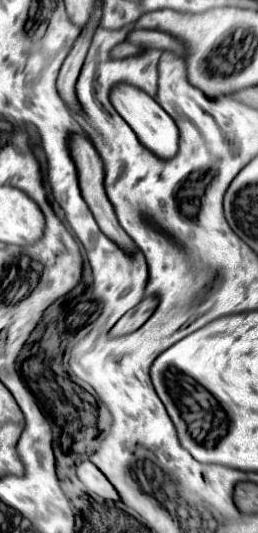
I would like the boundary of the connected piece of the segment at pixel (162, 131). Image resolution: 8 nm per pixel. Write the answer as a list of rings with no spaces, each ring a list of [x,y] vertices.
[[[117,83],[111,93],[109,93],[109,99],[115,107],[115,111],[129,123],[129,127],[135,131],[135,135],[139,137],[139,141],[149,149],[153,151],[157,157],[161,159],[169,159],[177,153],[177,141],[179,141],[179,129],[175,125],[175,121],[165,113],[165,109],[161,109],[161,105],[149,97],[145,91],[129,85],[129,83]]]

